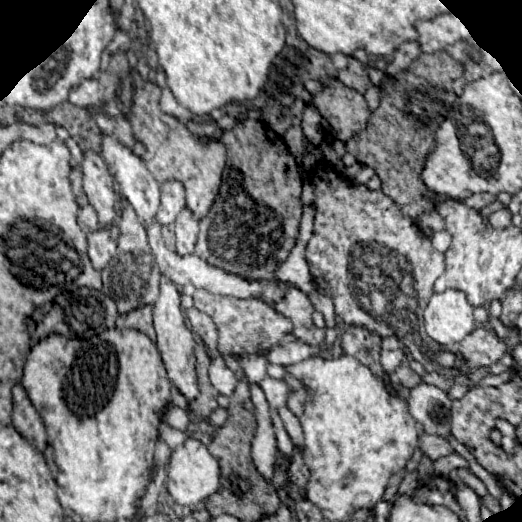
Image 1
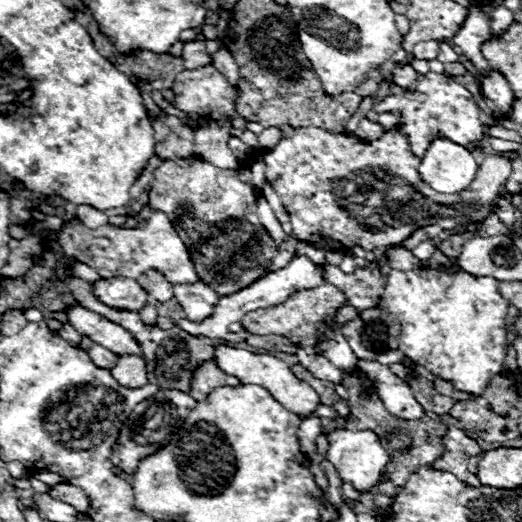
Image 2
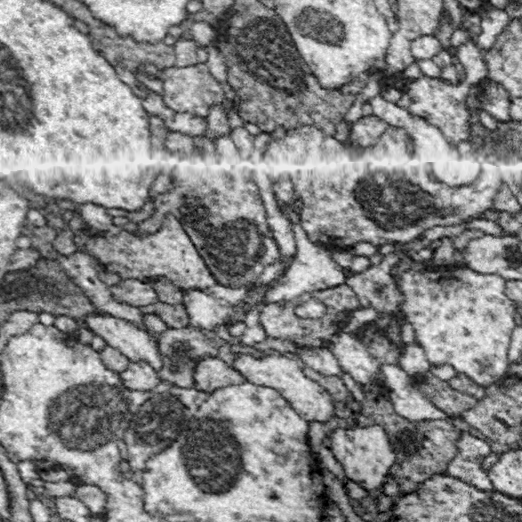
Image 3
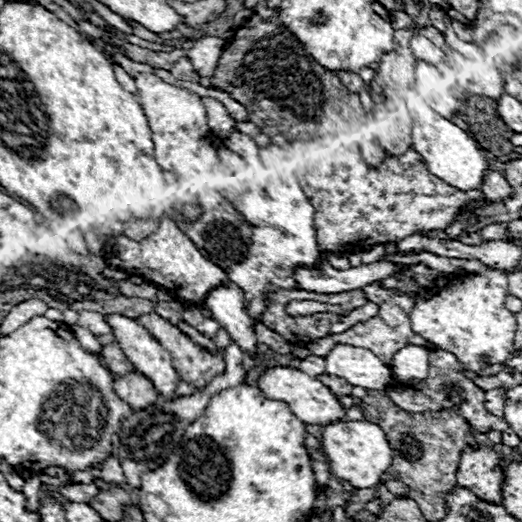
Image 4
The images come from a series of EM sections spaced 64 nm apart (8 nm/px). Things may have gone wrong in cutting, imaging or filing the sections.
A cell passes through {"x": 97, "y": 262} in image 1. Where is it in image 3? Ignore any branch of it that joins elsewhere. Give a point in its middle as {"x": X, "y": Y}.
{"x": 140, "y": 377}

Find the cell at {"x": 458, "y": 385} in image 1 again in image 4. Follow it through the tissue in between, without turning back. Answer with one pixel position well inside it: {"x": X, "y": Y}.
{"x": 495, "y": 187}

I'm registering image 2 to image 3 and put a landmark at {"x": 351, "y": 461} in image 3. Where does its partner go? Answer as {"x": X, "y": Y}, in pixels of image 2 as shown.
{"x": 343, "y": 461}

